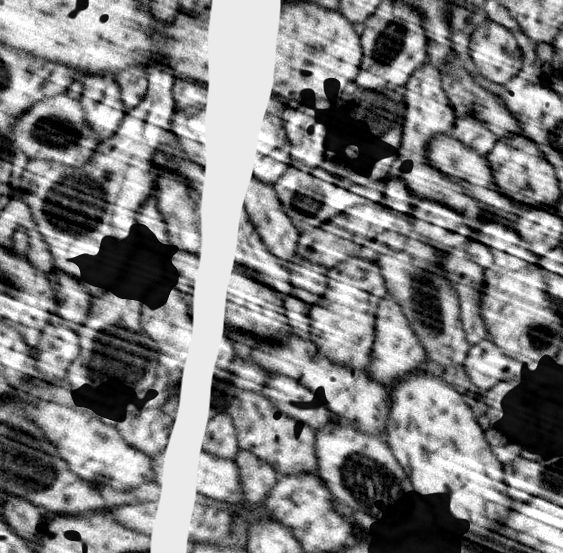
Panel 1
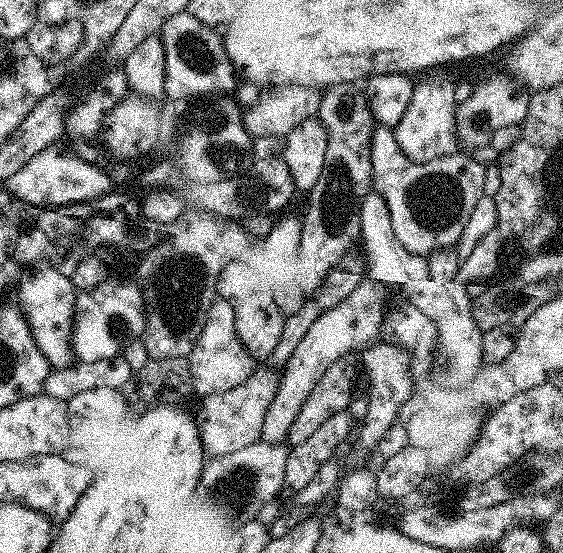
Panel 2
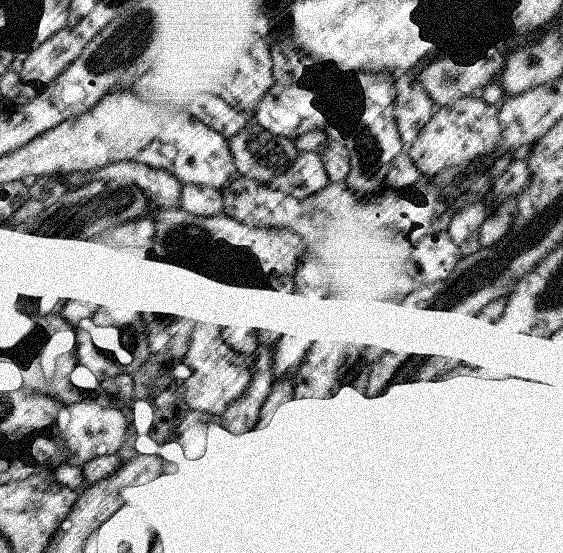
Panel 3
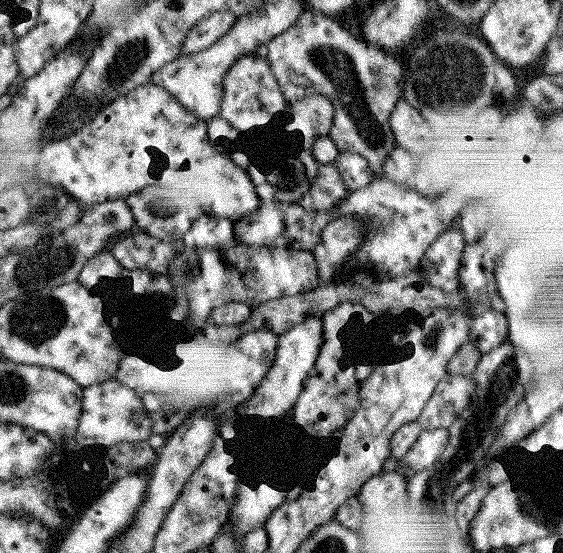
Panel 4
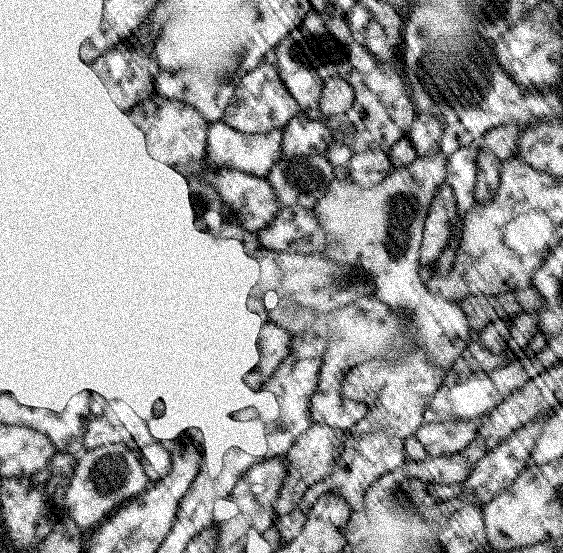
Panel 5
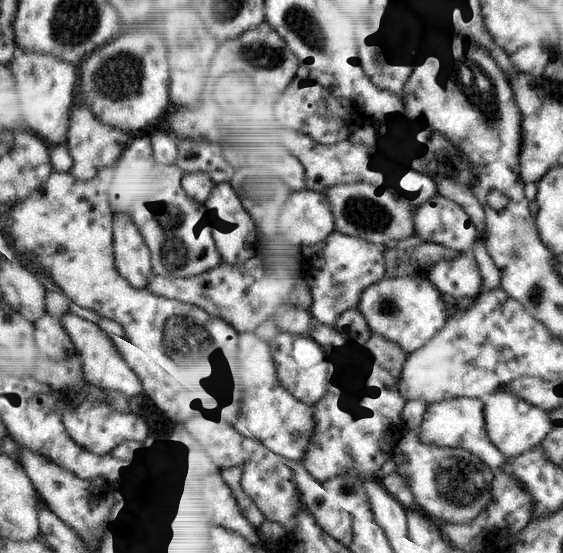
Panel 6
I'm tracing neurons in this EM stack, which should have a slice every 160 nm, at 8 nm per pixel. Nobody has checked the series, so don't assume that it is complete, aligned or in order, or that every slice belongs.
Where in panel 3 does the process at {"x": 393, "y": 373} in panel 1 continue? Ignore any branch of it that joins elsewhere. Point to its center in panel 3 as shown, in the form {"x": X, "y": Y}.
{"x": 216, "y": 376}

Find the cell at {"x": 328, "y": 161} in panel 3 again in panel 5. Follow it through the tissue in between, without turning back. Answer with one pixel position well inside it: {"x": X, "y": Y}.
{"x": 369, "y": 167}

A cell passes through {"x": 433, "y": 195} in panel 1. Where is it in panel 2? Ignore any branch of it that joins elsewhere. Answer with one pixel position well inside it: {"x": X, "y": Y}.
{"x": 145, "y": 69}

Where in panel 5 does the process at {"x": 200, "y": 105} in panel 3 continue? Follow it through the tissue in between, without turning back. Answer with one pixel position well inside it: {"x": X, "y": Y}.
{"x": 226, "y": 148}

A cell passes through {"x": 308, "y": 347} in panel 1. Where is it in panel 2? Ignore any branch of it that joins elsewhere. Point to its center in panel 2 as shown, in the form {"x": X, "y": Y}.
{"x": 231, "y": 421}

